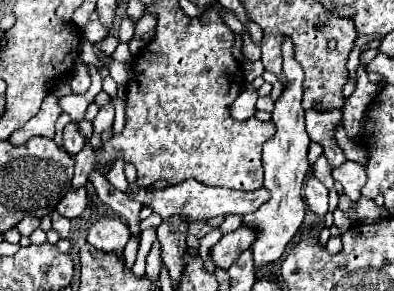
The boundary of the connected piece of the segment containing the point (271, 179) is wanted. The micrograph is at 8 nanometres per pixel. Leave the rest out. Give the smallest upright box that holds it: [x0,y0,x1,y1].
[243,40,309,268]

